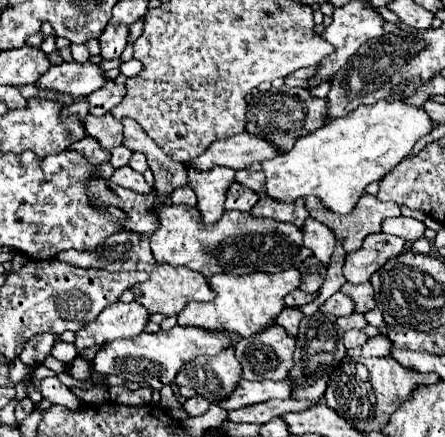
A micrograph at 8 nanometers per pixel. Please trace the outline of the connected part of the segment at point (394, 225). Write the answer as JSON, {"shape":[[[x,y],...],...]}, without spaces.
{"shape":[[[398,216],[398,218],[388,218],[382,224],[382,232],[392,234],[392,236],[400,236],[406,242],[414,242],[418,238],[424,236],[424,222],[416,220],[416,218],[406,218],[406,216]]]}

